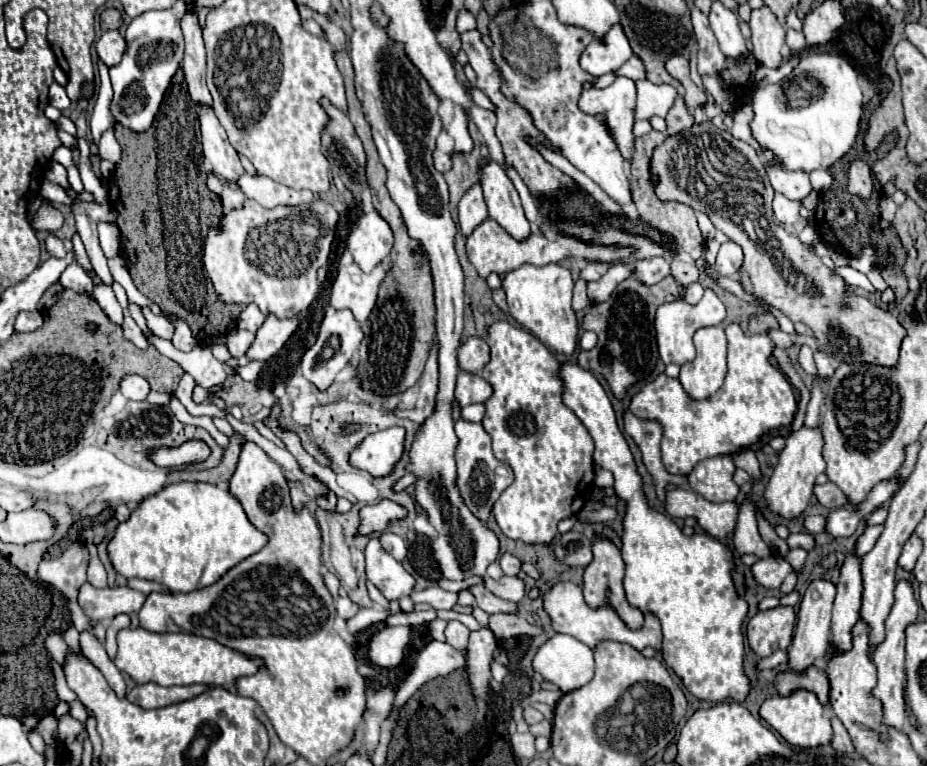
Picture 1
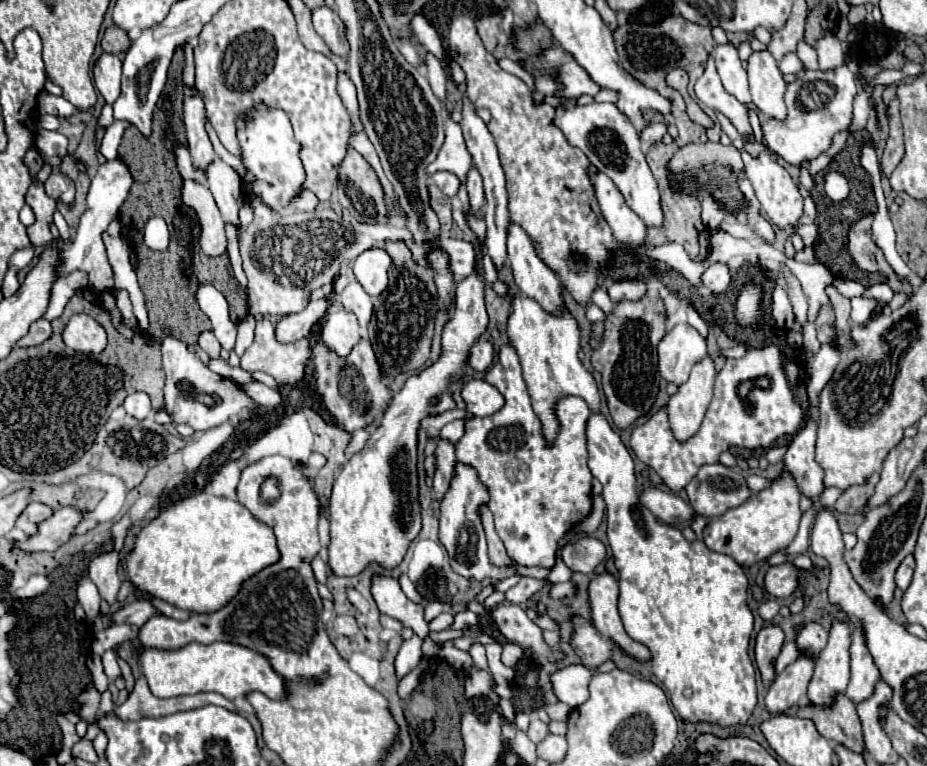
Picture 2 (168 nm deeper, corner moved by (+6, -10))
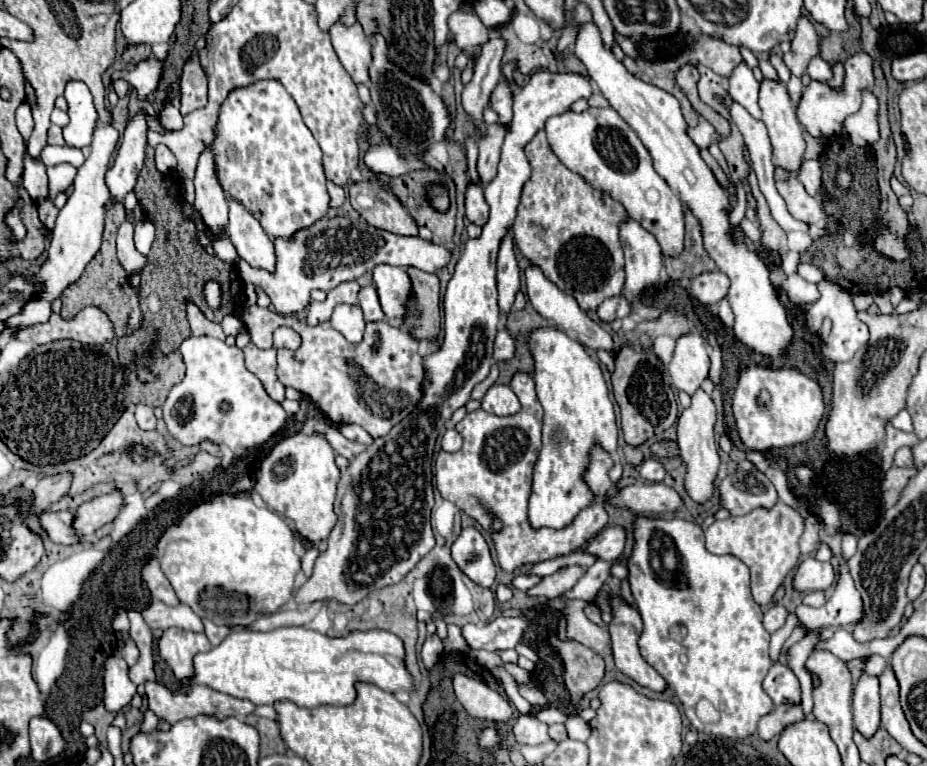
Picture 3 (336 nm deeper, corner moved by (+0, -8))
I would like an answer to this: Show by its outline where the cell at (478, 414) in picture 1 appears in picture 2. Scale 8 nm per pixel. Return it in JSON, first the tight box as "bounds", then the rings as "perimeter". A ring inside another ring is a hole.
{"bounds":[440,419,464,441],"perimeter":[[[456,419],[440,429],[440,437],[446,437],[446,441],[458,441],[464,435],[464,419]]]}

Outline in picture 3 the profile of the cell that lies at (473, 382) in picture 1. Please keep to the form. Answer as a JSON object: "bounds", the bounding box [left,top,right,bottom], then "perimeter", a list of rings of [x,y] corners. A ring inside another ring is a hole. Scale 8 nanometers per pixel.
{"bounds":[482,385,520,415],"perimeter":[[[492,385],[482,397],[482,409],[492,415],[514,415],[520,411],[520,401],[508,385]]]}

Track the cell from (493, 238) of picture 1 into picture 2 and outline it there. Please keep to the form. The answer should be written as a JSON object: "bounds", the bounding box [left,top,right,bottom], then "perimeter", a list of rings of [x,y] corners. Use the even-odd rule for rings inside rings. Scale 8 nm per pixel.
{"bounds":[240,205,474,315],"perimeter":[[[254,205],[254,221],[248,225],[248,229],[244,229],[242,237],[240,237],[240,253],[244,259],[244,273],[248,277],[248,307],[252,315],[290,315],[290,313],[300,313],[308,301],[310,301],[310,293],[326,283],[332,283],[334,277],[338,275],[340,267],[346,261],[356,259],[360,253],[364,253],[366,249],[372,249],[376,243],[384,245],[386,241],[404,241],[406,247],[412,251],[414,261],[418,261],[418,265],[430,269],[428,263],[428,253],[432,249],[442,249],[444,253],[448,253],[450,257],[450,271],[454,273],[455,280],[468,277],[474,271],[474,247],[468,241],[458,241],[458,239],[450,239],[440,235],[436,241],[414,241],[412,233],[404,227],[402,219],[394,221],[394,223],[374,223],[374,225],[366,225],[366,223],[356,223],[356,231],[354,231],[354,223],[346,223],[340,215],[336,215],[334,211],[314,211],[314,213],[292,213],[292,217],[284,217],[284,215],[270,215],[270,209],[264,205]]]}

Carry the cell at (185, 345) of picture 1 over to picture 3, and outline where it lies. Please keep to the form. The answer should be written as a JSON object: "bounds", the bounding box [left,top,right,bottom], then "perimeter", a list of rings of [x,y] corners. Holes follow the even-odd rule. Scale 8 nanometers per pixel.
{"bounds":[244,343,284,401],"perimeter":[[[248,343],[244,347],[244,357],[246,357],[246,369],[262,381],[266,393],[274,401],[282,401],[284,399],[284,385],[276,377],[274,359],[272,359],[270,351],[262,351],[254,343]]]}

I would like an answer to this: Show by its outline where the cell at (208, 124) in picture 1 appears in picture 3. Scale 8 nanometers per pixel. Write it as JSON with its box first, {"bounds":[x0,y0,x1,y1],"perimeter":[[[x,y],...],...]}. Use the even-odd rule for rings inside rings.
{"bounds":[228,199,274,271],"perimeter":[[[228,199],[228,237],[234,243],[238,255],[252,267],[274,271],[274,247],[260,223],[250,211],[236,199]]]}

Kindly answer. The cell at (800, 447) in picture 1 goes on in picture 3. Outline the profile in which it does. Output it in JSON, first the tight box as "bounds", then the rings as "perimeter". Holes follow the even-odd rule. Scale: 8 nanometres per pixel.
{"bounds":[706,501,804,605],"perimeter":[[[778,501],[772,509],[754,509],[742,517],[714,521],[706,529],[706,549],[716,555],[734,555],[748,565],[752,577],[752,597],[758,605],[768,605],[774,591],[782,585],[788,571],[796,569],[800,549],[798,539],[804,531],[804,517],[790,505]]]}

